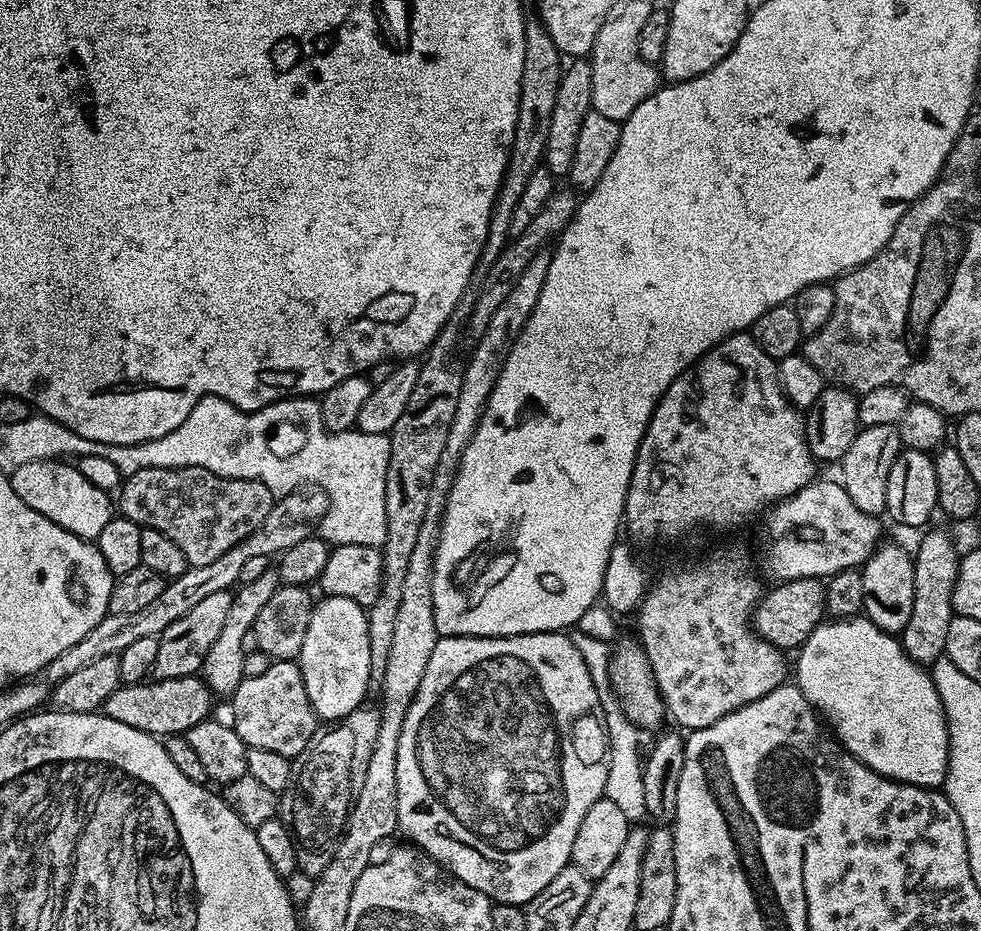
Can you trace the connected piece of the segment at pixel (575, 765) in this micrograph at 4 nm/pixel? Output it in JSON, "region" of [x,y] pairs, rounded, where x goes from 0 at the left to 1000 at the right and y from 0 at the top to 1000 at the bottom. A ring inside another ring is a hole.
{"region":[[[545,679],[535,683],[449,683],[445,686],[438,711],[434,711],[434,724],[424,742],[422,754],[410,776],[410,788],[406,793],[406,889],[417,898],[419,905],[446,925],[458,939],[483,952],[506,971],[536,973],[569,940],[569,934],[580,931],[585,900],[597,870],[606,866],[616,853],[620,830],[620,781],[616,778],[616,764],[610,750],[610,740],[597,711],[585,694],[582,682],[575,679]]]}

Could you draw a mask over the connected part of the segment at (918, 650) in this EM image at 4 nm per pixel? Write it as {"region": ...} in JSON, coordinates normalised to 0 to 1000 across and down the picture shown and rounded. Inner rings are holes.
{"region":[[[943,570],[938,585],[932,589],[932,655],[928,655],[928,668],[924,668],[919,680],[922,701],[933,713],[949,715],[963,704],[966,682],[970,679],[970,639],[972,625],[977,621],[980,598],[975,597],[970,580],[962,571]]]}

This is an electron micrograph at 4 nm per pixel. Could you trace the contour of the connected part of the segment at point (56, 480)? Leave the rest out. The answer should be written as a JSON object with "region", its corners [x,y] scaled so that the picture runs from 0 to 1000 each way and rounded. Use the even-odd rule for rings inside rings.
{"region":[[[64,493],[27,496],[27,501],[18,501],[11,507],[10,515],[14,531],[18,531],[27,544],[39,548],[39,552],[51,556],[51,561],[86,580],[97,581],[98,576],[104,574],[108,561],[115,556],[115,534],[96,522],[96,518],[92,518],[92,513],[88,513],[88,509],[84,509],[76,497]]]}

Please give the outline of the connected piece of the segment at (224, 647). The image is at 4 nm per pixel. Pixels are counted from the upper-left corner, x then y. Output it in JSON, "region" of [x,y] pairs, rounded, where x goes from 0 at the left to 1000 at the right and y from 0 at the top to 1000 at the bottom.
{"region":[[[274,608],[271,617],[266,617],[264,621],[259,621],[259,625],[245,627],[240,633],[236,646],[234,647],[234,660],[231,661],[230,668],[227,669],[226,677],[222,680],[222,685],[214,695],[210,702],[206,719],[206,729],[221,749],[235,749],[241,742],[245,731],[249,729],[249,707],[246,689],[247,681],[250,681],[259,672],[263,660],[267,656],[267,651],[279,642],[279,638],[287,631],[284,613],[280,609]]]}

